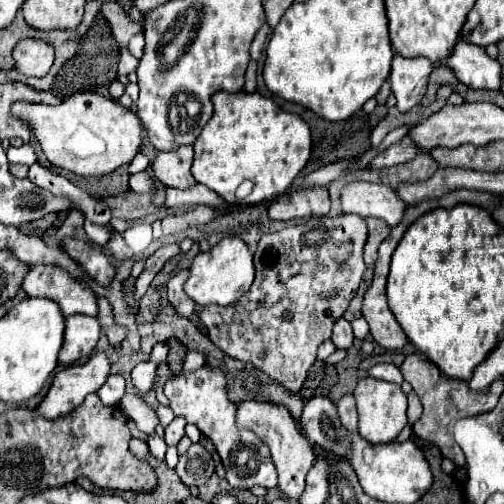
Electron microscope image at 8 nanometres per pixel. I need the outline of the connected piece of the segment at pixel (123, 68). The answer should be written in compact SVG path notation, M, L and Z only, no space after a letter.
M121 49L121 61L119 61L119 75L129 75L131 71L135 71L137 67L137 59L133 55L129 55L127 49Z

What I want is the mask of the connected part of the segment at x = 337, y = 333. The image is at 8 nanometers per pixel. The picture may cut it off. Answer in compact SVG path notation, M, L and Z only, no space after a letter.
M343 317L335 321L333 325L333 335L331 335L331 341L339 347L339 349L349 349L355 341L355 335L351 331L351 323L345 321Z

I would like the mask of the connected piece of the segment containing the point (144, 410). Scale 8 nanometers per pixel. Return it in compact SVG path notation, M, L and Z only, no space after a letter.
M131 401L131 403L127 403L125 413L127 413L129 419L135 421L139 431L143 431L145 435L153 435L159 419L157 419L155 411L149 405L145 405L143 401Z

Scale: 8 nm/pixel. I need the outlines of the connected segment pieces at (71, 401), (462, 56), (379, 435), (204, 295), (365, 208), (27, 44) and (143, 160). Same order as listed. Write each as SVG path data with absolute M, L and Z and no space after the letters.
M105 353L93 355L83 365L69 365L53 377L45 399L35 409L39 417L57 419L71 413L89 393L99 391L109 375L109 359Z
M461 39L451 57L447 59L447 65L453 69L457 79L465 83L471 89L501 89L501 65L499 61L491 59L485 49L475 47L473 43L467 43Z
M365 377L357 383L353 397L357 401L359 411L359 435L373 445L391 443L407 425L407 395L401 391L399 385Z
M225 237L219 241L211 253L199 253L193 259L191 275L185 283L185 293L197 303L197 305L231 305L239 301L253 285L255 279L255 267L253 267L253 253L247 249L247 245L239 237Z
M349 183L341 189L341 211L359 215L363 219L365 217L379 217L387 225L397 225L405 207L407 205L397 199L395 189L389 185L383 185L383 183Z
M23 39L13 49L15 69L27 77L43 77L53 65L53 47L41 39Z
M137 153L135 159L129 163L129 171L131 171L131 173L141 173L141 171L145 171L147 167L149 167L149 157L147 157L145 153Z

